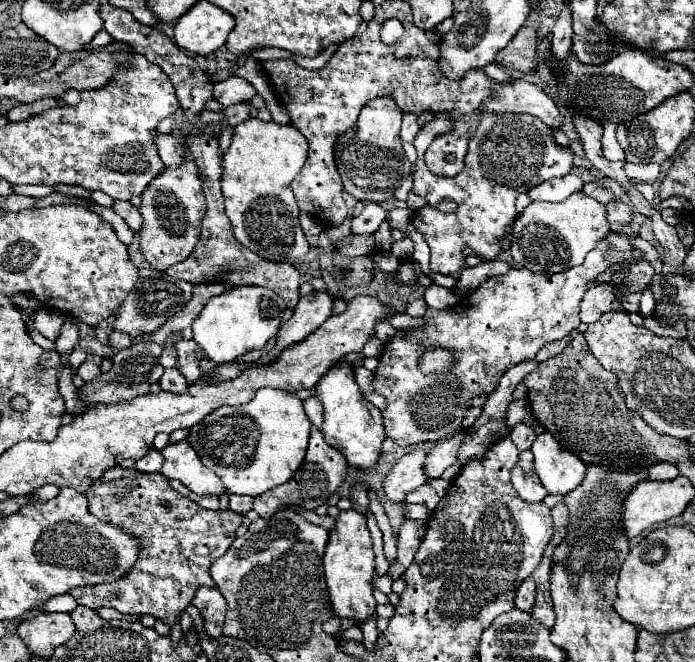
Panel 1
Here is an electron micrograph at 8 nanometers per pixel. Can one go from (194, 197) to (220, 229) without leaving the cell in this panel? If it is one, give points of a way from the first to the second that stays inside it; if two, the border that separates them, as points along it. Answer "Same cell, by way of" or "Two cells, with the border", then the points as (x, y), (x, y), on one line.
Two cells, with the border (165, 272), (168, 268), (183, 262), (192, 254), (196, 247), (207, 210), (204, 191), (202, 190), (200, 169), (186, 140)

